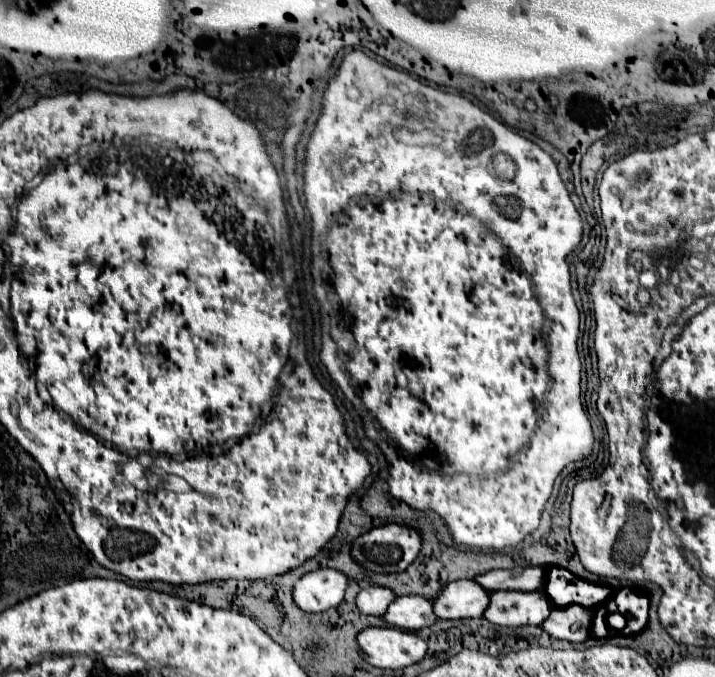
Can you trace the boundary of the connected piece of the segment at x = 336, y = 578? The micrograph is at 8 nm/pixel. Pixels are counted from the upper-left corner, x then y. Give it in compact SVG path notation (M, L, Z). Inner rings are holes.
M318 569L294 585L294 603L304 611L326 611L344 601L348 575L336 569Z

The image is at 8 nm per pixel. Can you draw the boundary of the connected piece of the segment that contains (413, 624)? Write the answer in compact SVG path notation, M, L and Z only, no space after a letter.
M422 595L412 597L398 597L390 603L384 619L400 629L418 631L422 627L430 627L436 623L434 601Z

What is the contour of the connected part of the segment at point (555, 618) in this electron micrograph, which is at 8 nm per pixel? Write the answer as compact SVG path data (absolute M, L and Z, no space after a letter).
M568 605L568 607L556 609L556 613L552 613L542 627L556 639L582 643L590 637L592 617L594 617L592 611L586 607Z

